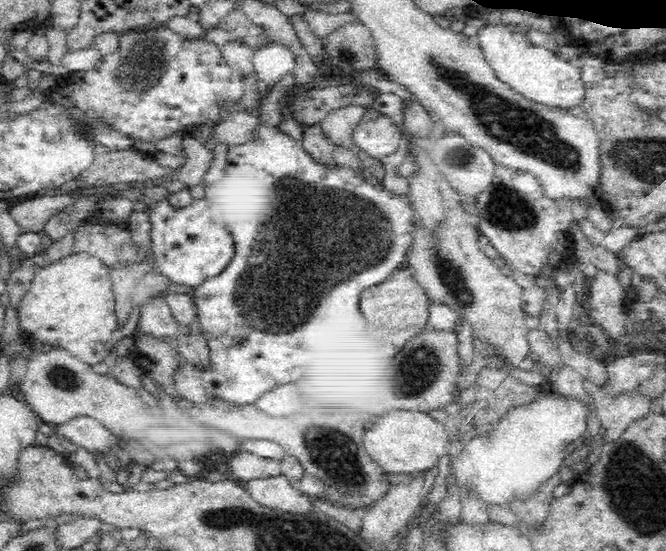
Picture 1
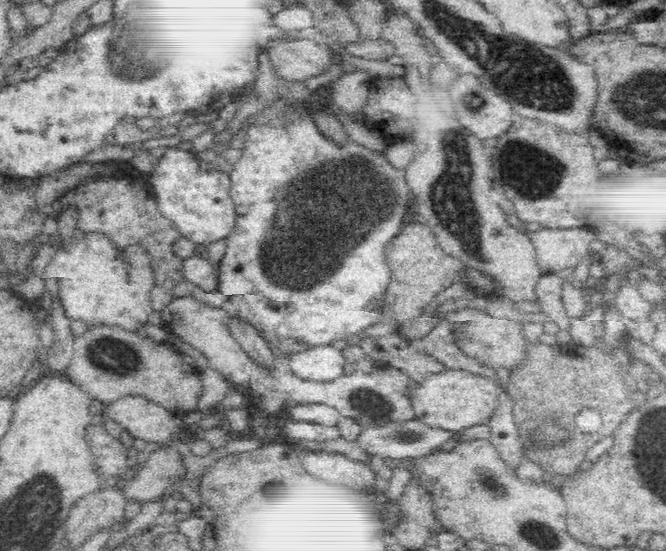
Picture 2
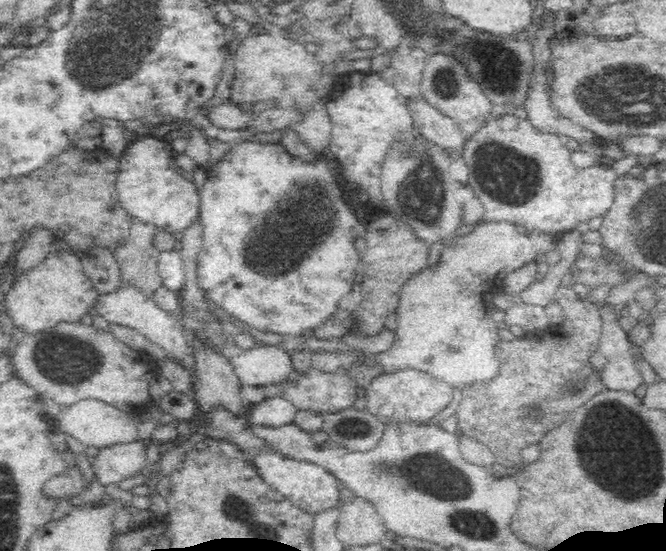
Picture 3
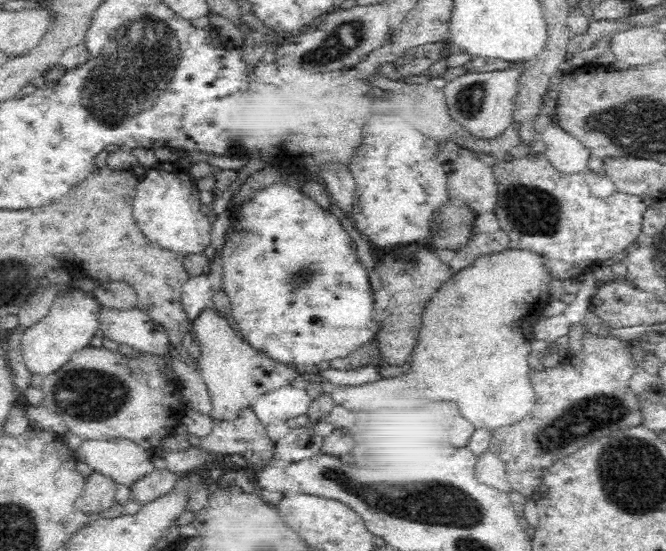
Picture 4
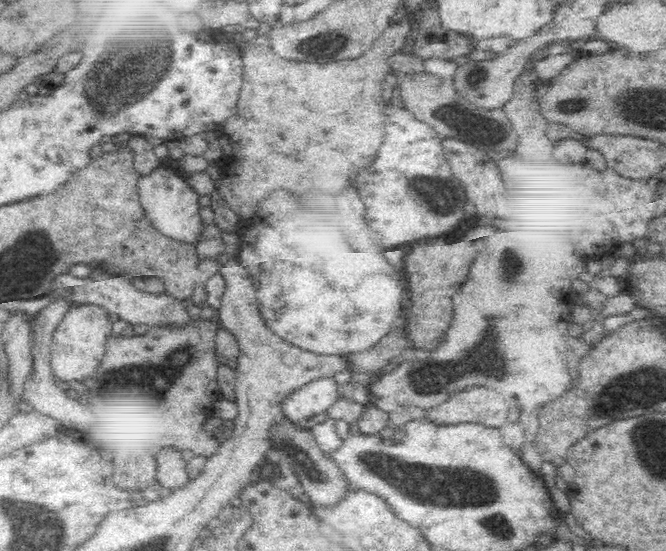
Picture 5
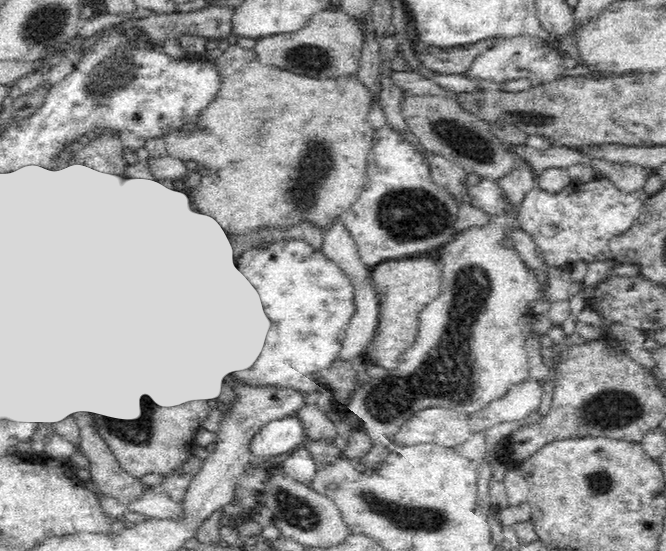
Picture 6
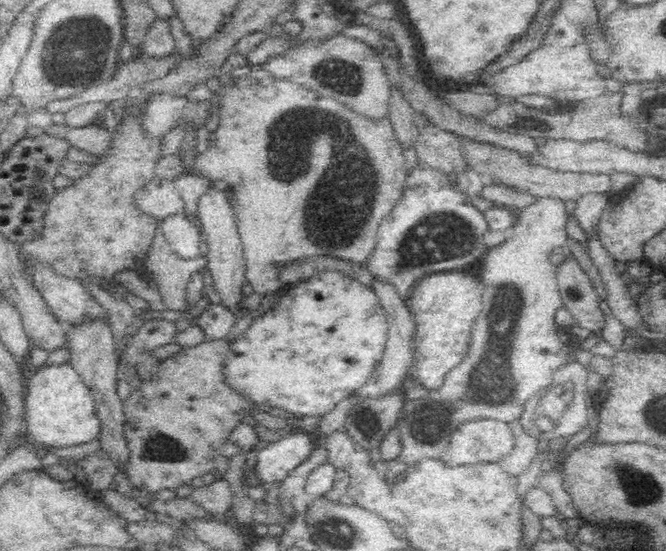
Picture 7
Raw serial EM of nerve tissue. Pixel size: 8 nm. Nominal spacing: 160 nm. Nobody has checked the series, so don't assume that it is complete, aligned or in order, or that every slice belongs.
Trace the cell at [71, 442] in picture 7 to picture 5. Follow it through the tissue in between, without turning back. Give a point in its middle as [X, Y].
[79, 343]

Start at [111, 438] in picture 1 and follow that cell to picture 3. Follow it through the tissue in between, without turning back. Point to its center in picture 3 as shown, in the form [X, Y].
[94, 423]

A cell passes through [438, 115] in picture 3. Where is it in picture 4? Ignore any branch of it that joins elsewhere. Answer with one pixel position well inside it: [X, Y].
[468, 179]

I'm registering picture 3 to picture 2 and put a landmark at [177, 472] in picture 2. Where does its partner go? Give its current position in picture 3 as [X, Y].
[128, 464]

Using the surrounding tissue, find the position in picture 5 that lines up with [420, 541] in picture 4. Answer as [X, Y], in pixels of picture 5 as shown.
[454, 520]

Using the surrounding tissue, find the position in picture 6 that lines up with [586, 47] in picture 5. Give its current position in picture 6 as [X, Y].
[575, 61]

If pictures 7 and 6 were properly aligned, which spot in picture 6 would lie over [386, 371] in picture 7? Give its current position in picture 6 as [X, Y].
[345, 357]

